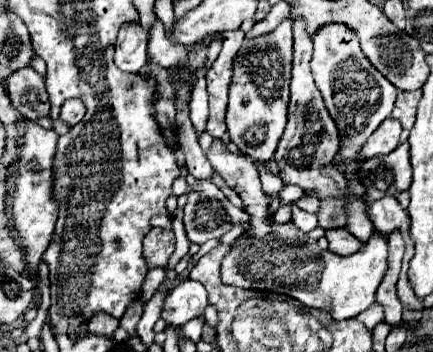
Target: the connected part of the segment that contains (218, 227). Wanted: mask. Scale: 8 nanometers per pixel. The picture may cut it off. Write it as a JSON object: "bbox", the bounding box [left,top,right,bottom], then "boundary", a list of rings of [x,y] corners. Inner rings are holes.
{"bbox":[183,181,249,243],"boundary":[[[199,181],[189,195],[183,215],[183,225],[191,243],[205,243],[219,239],[233,225],[245,223],[249,215],[235,207],[219,187],[209,181]]]}

